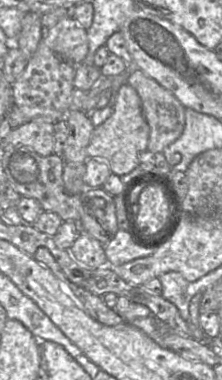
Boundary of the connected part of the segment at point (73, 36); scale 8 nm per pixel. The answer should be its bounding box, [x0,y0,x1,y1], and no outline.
[44,17,89,65]

